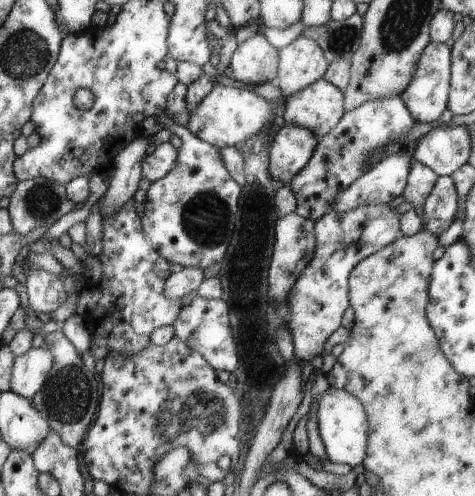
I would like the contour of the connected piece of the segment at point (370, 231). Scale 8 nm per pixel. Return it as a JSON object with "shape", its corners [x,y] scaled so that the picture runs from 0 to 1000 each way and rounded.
{"shape":[[[819,411],[758,413],[728,427],[691,425],[669,444],[663,444],[661,464],[665,468],[665,500],[661,516],[632,548],[632,560],[623,565],[621,579],[615,581],[615,593],[606,597],[606,625],[611,625],[611,649],[606,663],[613,669],[619,694],[619,714],[632,726],[644,730],[676,714],[682,706],[682,694],[691,679],[716,661],[720,637],[735,611],[733,569],[737,548],[760,524],[773,516],[796,508],[808,496],[825,492],[834,480],[846,474],[842,460],[842,429],[834,419],[823,419]]]}

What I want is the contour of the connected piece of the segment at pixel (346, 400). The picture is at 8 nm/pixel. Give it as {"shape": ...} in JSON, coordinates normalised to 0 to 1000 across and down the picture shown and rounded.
{"shape":[[[695,778],[680,792],[665,835],[672,877],[691,927],[699,933],[737,935],[741,942],[758,935],[771,923],[775,899],[775,835],[766,827],[766,815],[743,794]]]}

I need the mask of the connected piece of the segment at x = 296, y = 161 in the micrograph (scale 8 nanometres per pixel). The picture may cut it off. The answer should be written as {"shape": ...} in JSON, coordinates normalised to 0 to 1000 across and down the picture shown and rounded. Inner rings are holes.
{"shape":[[[600,250],[581,268],[566,302],[564,347],[573,363],[604,373],[657,319],[672,280],[646,258]]]}

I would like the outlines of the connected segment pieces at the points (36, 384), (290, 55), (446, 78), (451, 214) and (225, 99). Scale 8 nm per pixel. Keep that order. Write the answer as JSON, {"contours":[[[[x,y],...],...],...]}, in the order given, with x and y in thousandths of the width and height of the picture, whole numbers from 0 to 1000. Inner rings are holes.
{"contours":[[[[65,702],[46,718],[32,720],[21,760],[21,788],[69,802],[99,770],[99,754],[114,734],[101,702]]],[[[632,73],[592,97],[579,167],[600,196],[678,159],[693,125],[665,81]]],[[[905,81],[893,95],[878,121],[876,145],[869,145],[869,161],[859,169],[859,177],[851,177],[842,198],[855,210],[859,226],[867,230],[867,238],[880,248],[922,244],[931,226],[941,218],[941,206],[947,185],[949,157],[949,99],[939,87],[914,85]]],[[[947,355],[924,357],[893,407],[891,462],[924,480],[956,450],[966,405],[956,363]]],[[[453,169],[421,210],[398,226],[392,258],[421,282],[440,286],[459,300],[493,296],[501,286],[535,276],[535,270],[543,270],[577,238],[577,214],[568,206],[571,202],[543,194],[518,177]]]]}

